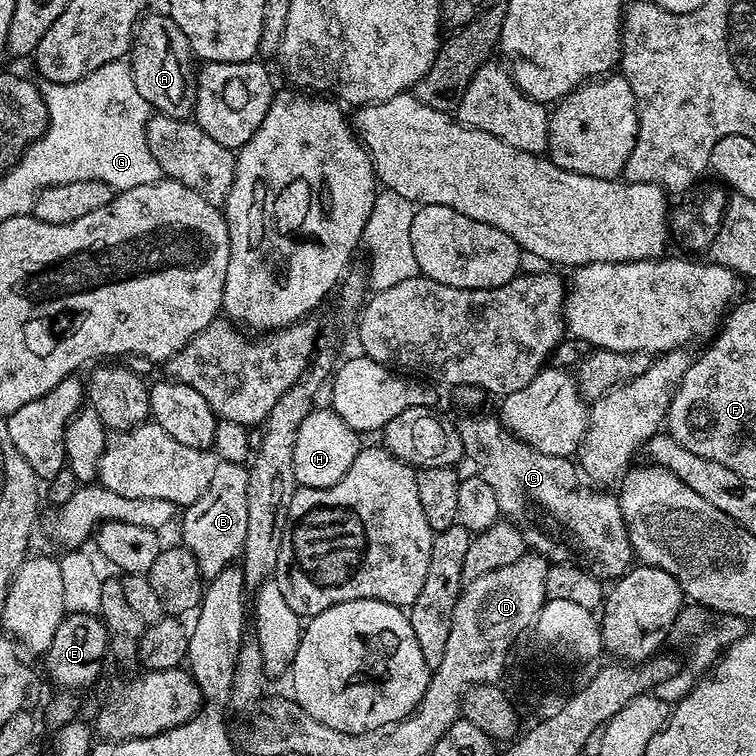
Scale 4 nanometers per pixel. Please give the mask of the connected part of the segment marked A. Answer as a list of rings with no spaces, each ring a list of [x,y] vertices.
[[[167,14],[161,16],[145,15],[135,27],[130,51],[130,63],[134,86],[138,86],[138,94],[146,98],[149,109],[159,115],[189,119],[196,107],[196,74],[194,53],[186,34],[178,30],[178,26]]]

